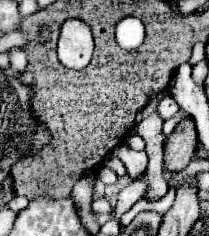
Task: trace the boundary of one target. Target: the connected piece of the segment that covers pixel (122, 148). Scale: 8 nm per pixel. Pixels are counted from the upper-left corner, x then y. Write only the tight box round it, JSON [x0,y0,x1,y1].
[113,142,147,178]

